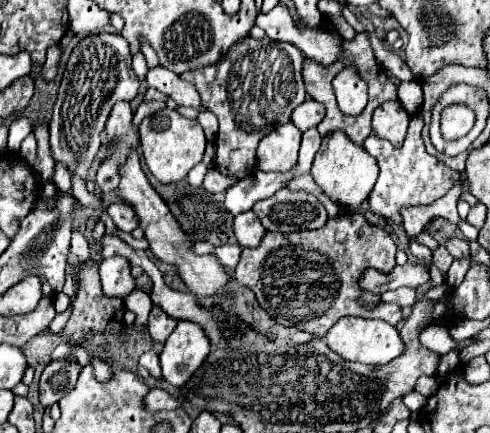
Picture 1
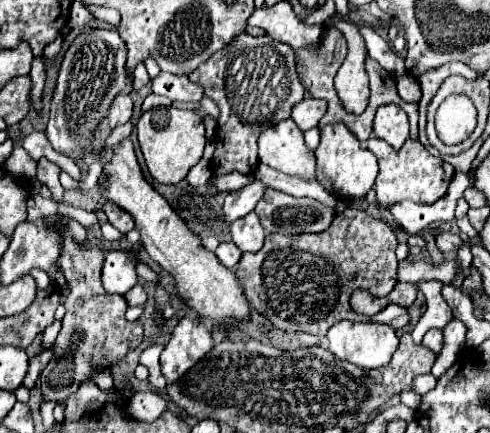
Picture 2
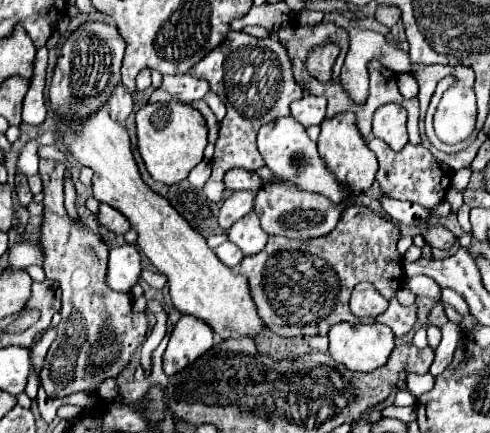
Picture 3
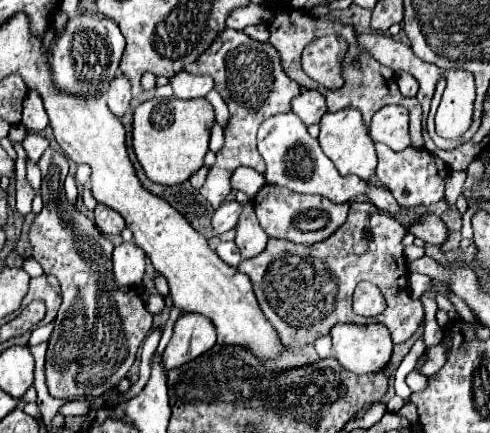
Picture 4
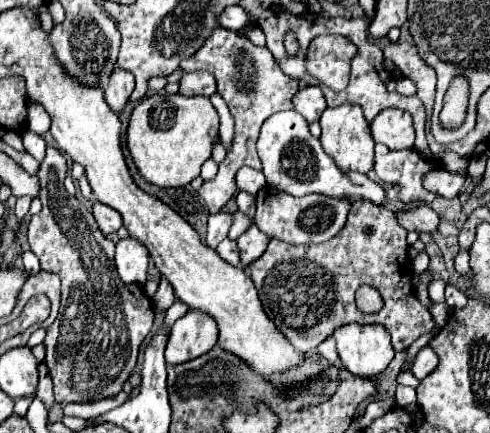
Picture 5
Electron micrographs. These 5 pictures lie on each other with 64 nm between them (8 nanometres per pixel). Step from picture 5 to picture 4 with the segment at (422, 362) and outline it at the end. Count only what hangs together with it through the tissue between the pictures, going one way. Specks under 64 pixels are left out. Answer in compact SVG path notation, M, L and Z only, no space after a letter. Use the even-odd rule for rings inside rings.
M444 338L444 344L436 344L436 346L430 346L426 348L426 354L428 354L428 360L426 364L422 366L422 374L424 376L432 376L434 372L438 372L446 360L446 354L448 354L448 348L452 346L452 340Z

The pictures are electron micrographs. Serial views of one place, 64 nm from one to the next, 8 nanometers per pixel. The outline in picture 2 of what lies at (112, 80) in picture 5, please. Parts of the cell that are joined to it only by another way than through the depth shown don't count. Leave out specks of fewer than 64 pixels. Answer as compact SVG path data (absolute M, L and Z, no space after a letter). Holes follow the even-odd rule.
M118 96L108 112L108 124L110 128L116 128L118 124L126 124L132 116L132 100L130 96Z

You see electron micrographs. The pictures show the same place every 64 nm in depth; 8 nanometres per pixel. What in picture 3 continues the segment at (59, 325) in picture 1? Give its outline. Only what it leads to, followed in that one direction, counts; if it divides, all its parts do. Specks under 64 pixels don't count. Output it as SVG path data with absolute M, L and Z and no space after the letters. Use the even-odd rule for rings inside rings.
M56 328L48 329L44 333L42 339L33 346L31 358L33 363L33 369L38 375L40 374L43 368L46 354L52 342L56 338L56 335L57 335Z

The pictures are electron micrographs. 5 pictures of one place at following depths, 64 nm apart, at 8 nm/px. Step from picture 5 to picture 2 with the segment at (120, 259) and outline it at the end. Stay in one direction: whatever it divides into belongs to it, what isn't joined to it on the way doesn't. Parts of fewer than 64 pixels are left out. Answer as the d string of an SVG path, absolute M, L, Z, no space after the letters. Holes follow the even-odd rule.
M110 250L104 258L102 284L108 294L124 296L136 284L136 258L128 250Z

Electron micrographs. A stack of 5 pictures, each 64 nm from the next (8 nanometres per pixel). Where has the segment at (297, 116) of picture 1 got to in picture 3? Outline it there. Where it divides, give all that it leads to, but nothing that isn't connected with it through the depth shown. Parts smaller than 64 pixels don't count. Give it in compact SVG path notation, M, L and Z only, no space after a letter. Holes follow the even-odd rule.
M306 94L300 100L290 104L292 108L292 116L304 126L310 128L314 124L320 124L324 120L324 112L326 112L326 100L322 96L312 96ZM344 112L340 116L324 120L320 124L320 128L322 128L322 132L320 132L320 138L318 138L318 152L320 152L320 158L324 160L326 168L336 176L336 180L342 180L342 182L350 184L354 194L366 192L374 184L378 160L376 160L374 152L368 150L366 140L362 140L362 136L356 128L356 122L354 122L354 114Z

